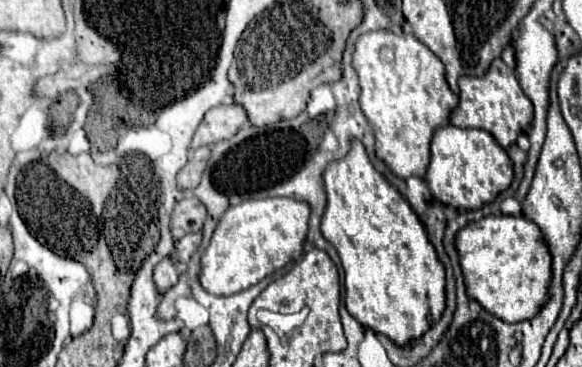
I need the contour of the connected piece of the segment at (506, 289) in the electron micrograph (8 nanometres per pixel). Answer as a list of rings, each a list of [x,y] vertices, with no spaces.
[[[485,216],[477,222],[471,222],[457,234],[457,250],[467,294],[493,316],[507,322],[531,320],[531,316],[535,316],[535,312],[547,304],[547,292],[551,286],[551,252],[547,252],[543,234],[539,228],[535,228],[535,224],[531,224],[531,220],[523,216]]]

